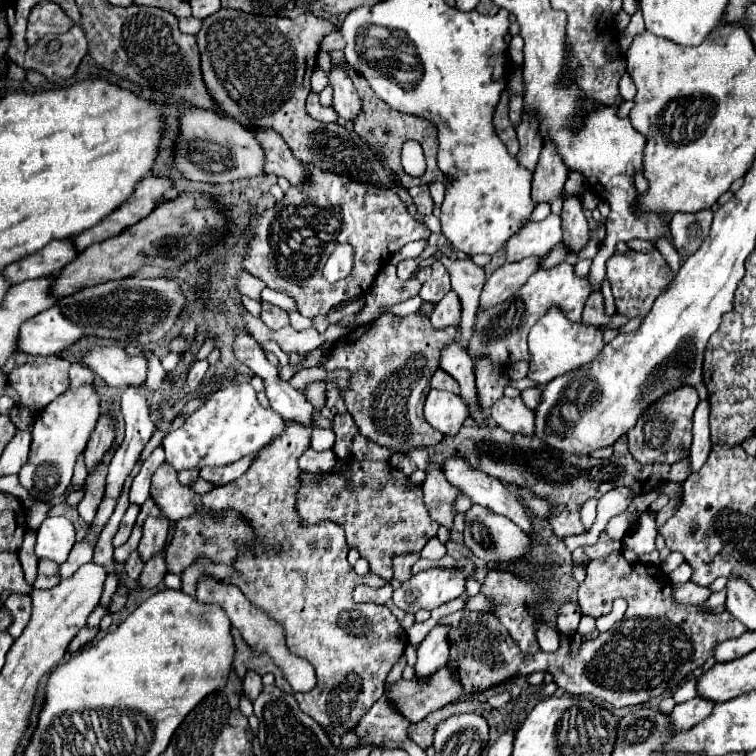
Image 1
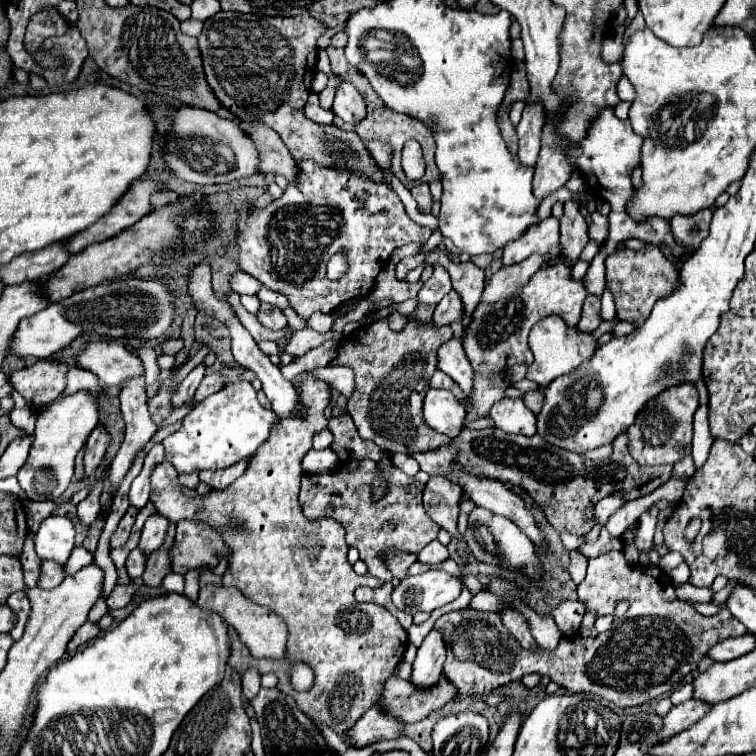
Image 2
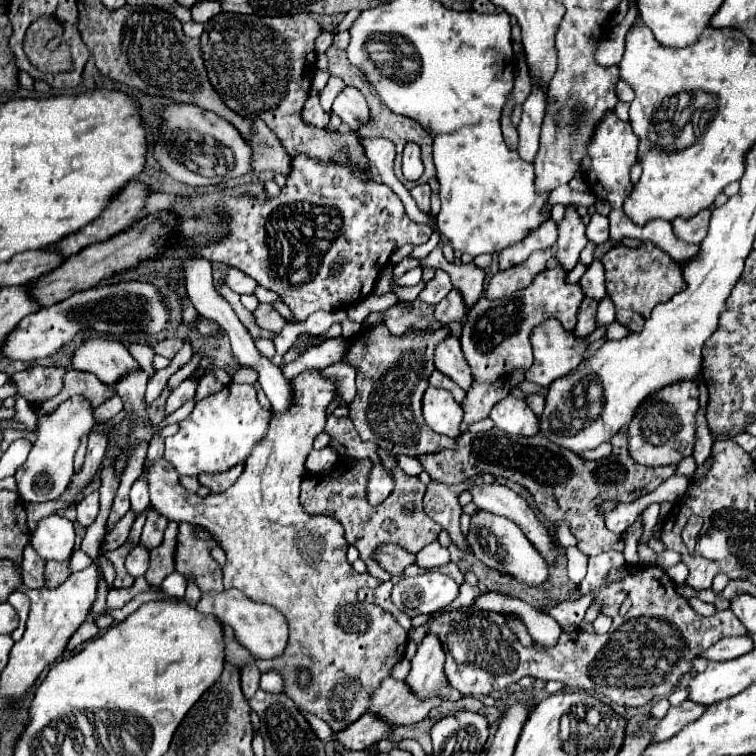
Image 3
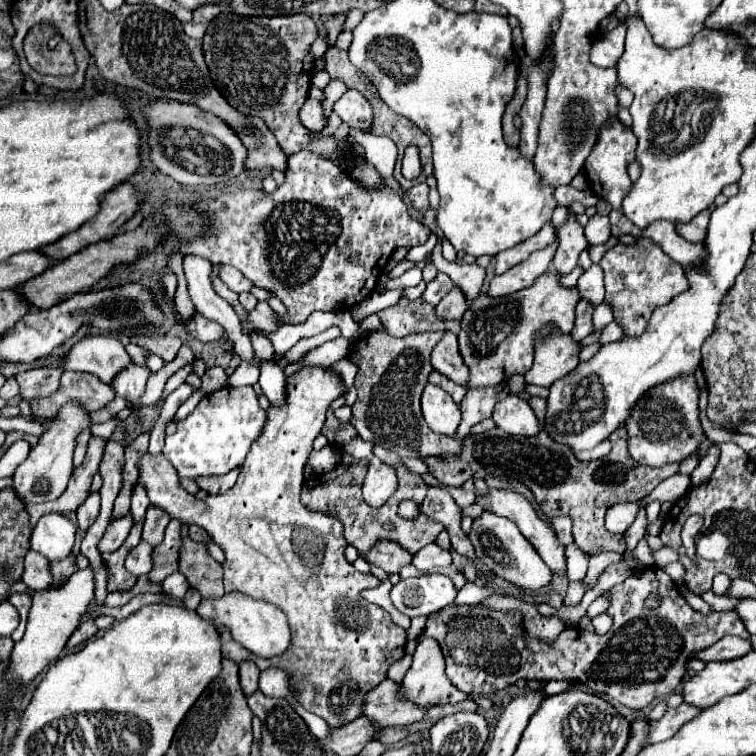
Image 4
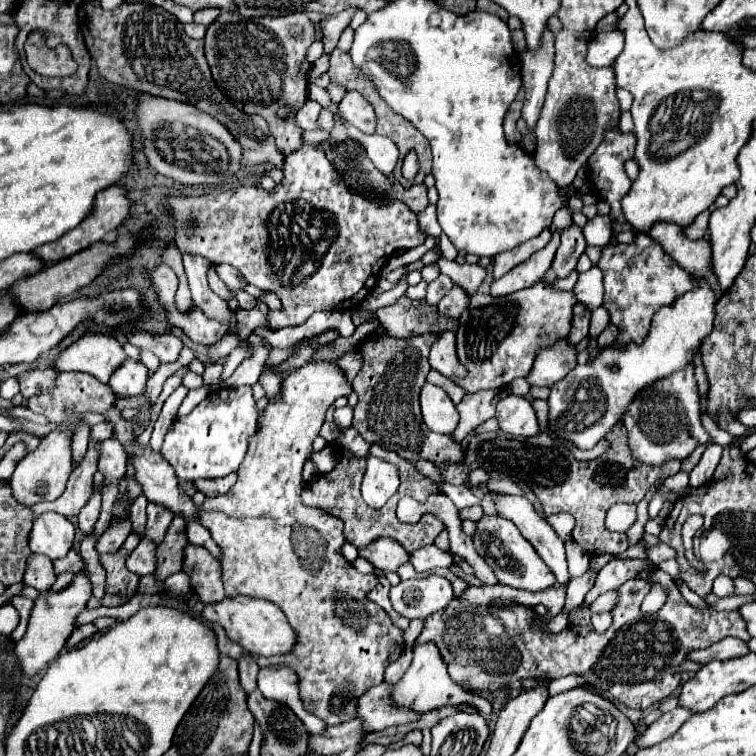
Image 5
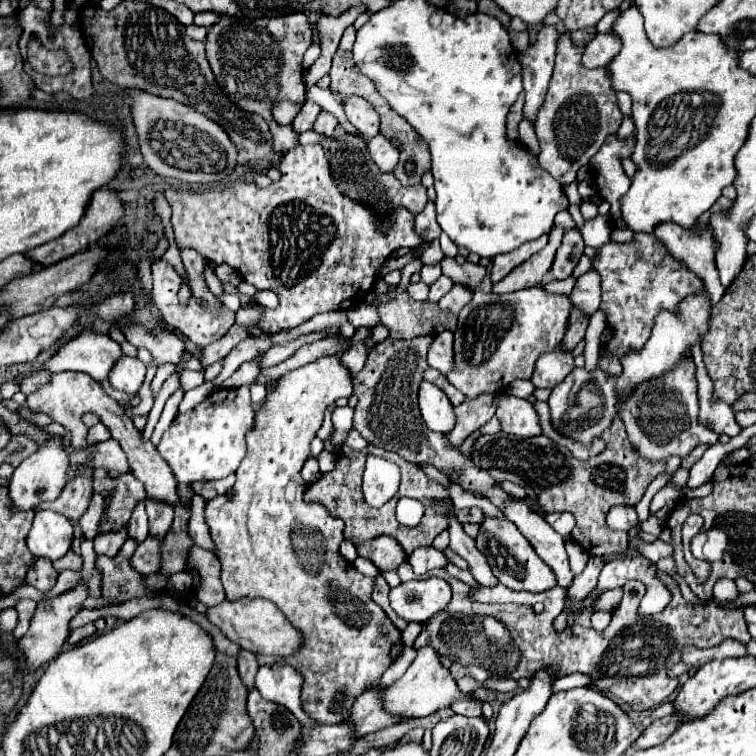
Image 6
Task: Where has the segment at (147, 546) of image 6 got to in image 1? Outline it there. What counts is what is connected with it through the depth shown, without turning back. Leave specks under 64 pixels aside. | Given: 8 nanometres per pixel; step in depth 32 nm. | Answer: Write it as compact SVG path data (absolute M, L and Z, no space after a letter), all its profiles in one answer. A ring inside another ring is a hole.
M134 550L134 552L128 556L128 560L126 560L126 574L128 574L128 580L130 580L130 582L136 582L138 576L142 574L142 568L144 568L144 562L142 562L138 550Z

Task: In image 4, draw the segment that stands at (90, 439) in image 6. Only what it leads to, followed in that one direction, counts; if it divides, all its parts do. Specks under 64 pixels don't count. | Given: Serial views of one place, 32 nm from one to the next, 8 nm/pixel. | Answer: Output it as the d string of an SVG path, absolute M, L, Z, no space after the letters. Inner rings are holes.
M121 410L118 414L116 414L112 419L107 422L100 423L100 424L93 424L91 426L91 435L101 437L104 439L109 439L117 425L120 423L121 420L126 419L133 413L133 410Z

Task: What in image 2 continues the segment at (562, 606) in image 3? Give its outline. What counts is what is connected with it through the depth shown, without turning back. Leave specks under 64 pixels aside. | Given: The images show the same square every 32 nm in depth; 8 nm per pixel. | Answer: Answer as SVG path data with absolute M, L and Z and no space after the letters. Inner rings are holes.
M566 600L566 602L560 602L550 614L552 618L556 620L558 628L562 630L562 634L566 636L572 636L574 632L580 630L580 622L584 618L584 602L582 600Z

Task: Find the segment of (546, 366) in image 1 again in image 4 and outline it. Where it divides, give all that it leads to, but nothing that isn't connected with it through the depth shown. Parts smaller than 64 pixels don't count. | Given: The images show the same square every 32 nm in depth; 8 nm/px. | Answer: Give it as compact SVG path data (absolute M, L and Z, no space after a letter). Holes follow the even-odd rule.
M556 328L548 334L546 340L538 336L534 364L526 372L526 382L536 386L552 386L556 380L564 378L578 366L578 354L578 342L560 334Z

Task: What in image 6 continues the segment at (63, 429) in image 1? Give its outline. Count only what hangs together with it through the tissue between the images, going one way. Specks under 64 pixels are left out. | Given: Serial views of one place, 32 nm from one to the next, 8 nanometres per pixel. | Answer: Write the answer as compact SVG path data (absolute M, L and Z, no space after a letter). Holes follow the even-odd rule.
M54 436L48 440L42 448L38 448L24 464L20 464L14 470L14 476L10 480L10 500L12 500L12 512L22 512L22 510L34 510L40 502L46 500L56 500L60 492L66 486L66 470L68 470L68 454L62 450L62 438Z

